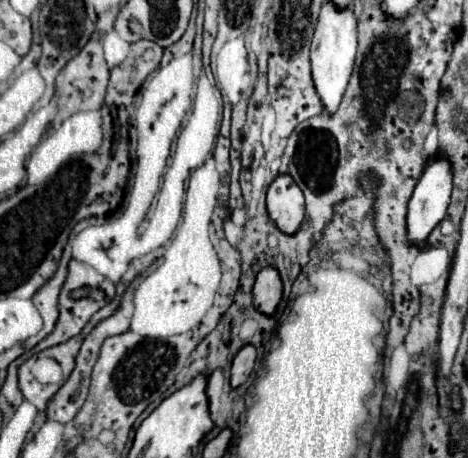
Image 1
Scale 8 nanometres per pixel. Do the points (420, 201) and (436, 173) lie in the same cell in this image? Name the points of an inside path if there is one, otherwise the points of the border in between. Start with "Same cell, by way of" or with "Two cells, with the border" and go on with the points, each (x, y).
Same cell, by way of (430, 187)

